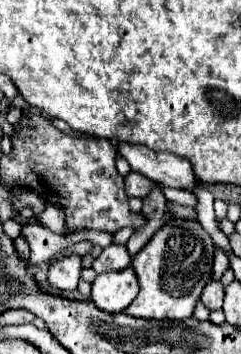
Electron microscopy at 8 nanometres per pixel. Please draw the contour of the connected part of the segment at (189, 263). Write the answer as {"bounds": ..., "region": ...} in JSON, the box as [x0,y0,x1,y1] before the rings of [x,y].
{"bounds":[125,220,211,320],"region":[[[185,220],[185,224],[163,224],[163,228],[133,258],[133,270],[139,278],[141,290],[125,312],[145,320],[189,318],[201,296],[201,290],[209,282],[211,268],[211,238],[205,234],[199,222]]]}

